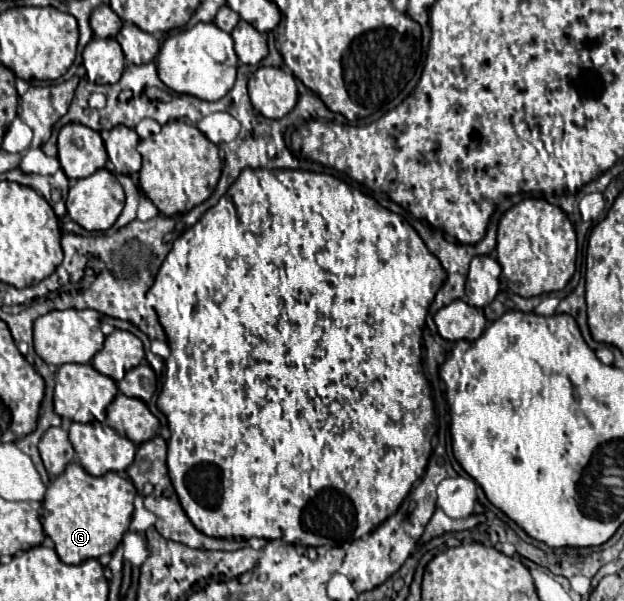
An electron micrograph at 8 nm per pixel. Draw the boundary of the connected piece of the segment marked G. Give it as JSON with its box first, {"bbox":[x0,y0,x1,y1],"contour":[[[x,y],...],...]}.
{"bbox":[42,462,136,564],"contour":[[[70,462],[66,470],[50,482],[42,502],[42,526],[52,538],[60,560],[66,564],[80,564],[88,558],[112,554],[130,526],[134,496],[136,490],[128,478],[116,472],[96,478],[80,464]]]}

